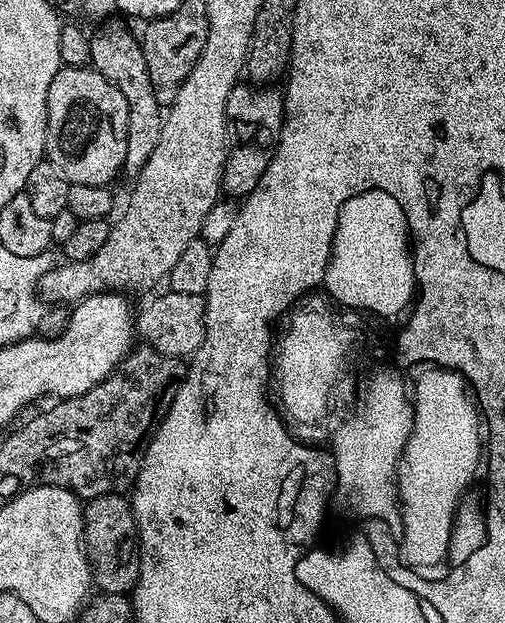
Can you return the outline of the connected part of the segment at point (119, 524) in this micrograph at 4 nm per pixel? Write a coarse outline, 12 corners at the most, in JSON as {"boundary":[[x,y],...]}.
{"boundary":[[125,494],[85,504],[97,590],[133,592],[138,526]]}

